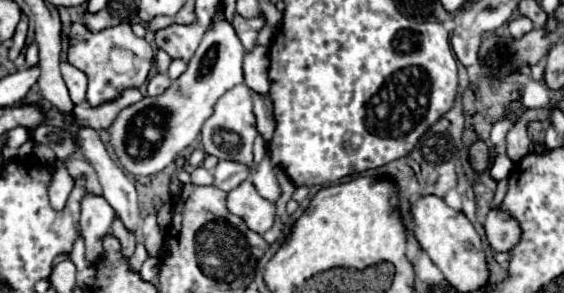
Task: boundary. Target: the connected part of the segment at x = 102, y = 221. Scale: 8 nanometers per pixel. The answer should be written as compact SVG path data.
M87 192L85 198L81 198L81 234L85 238L87 248L87 260L95 262L101 256L101 238L109 232L111 222L115 214L109 202L101 194Z

